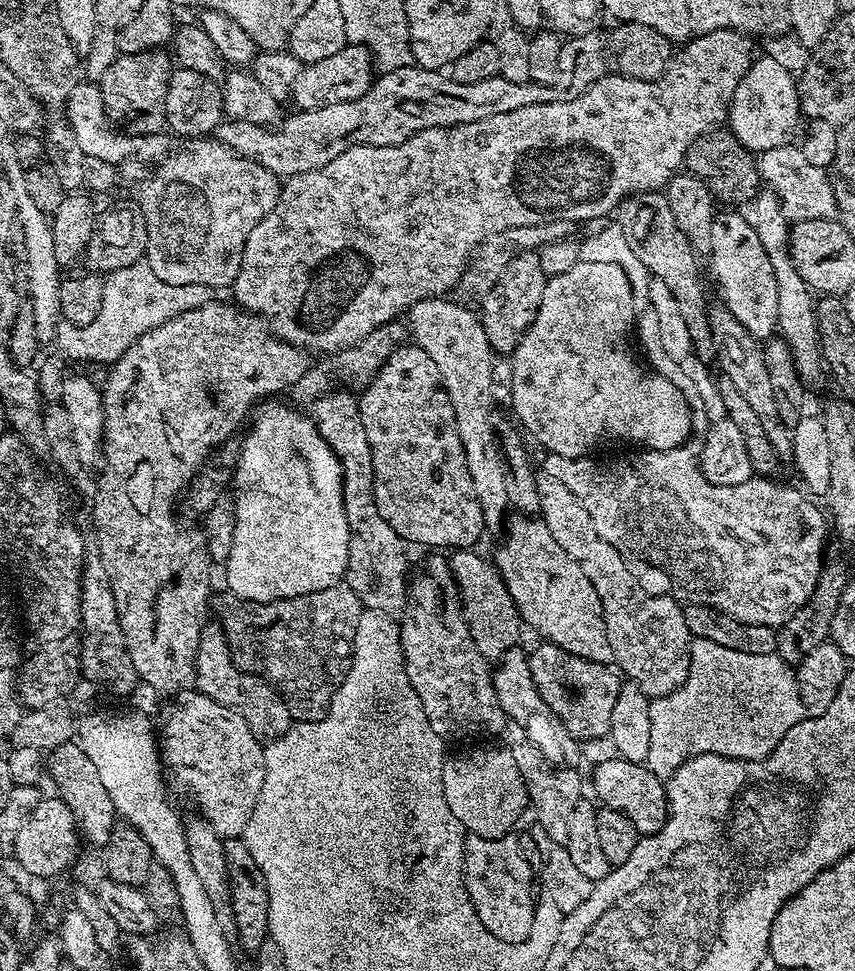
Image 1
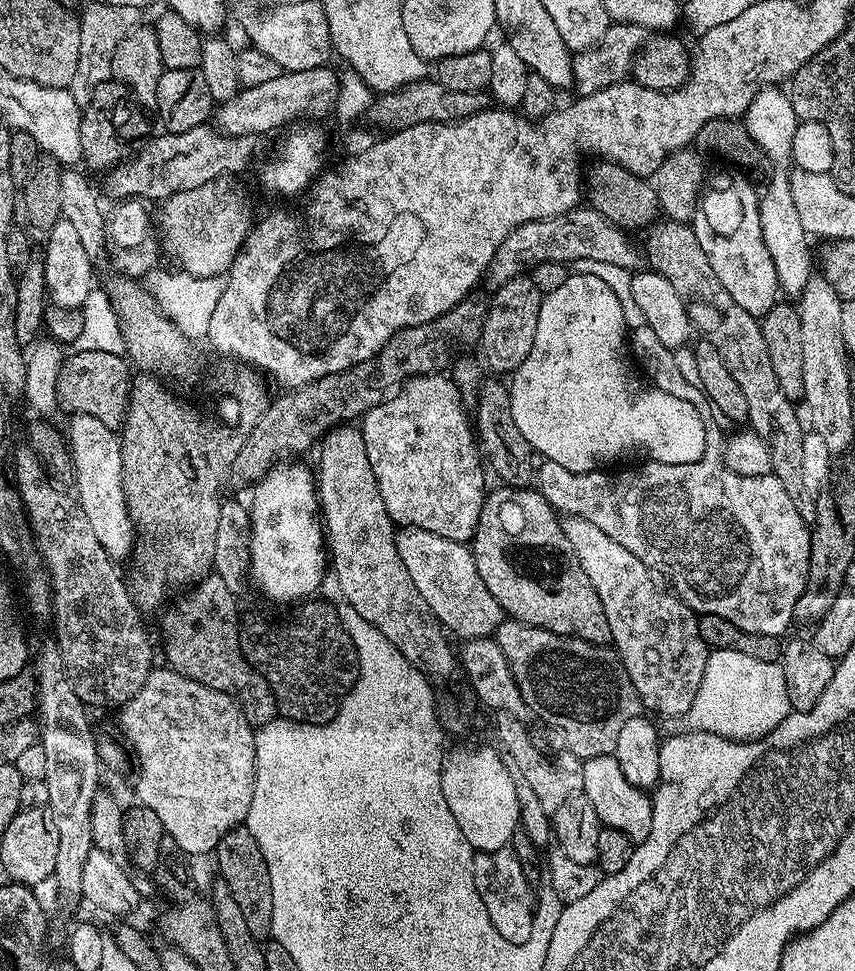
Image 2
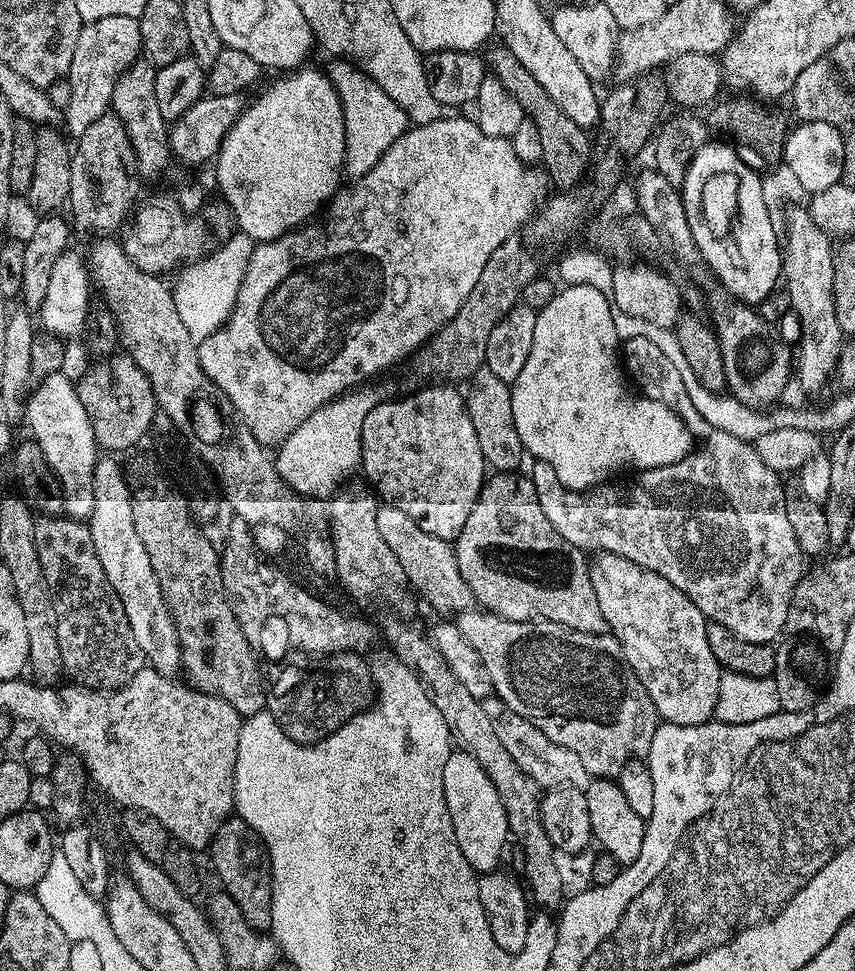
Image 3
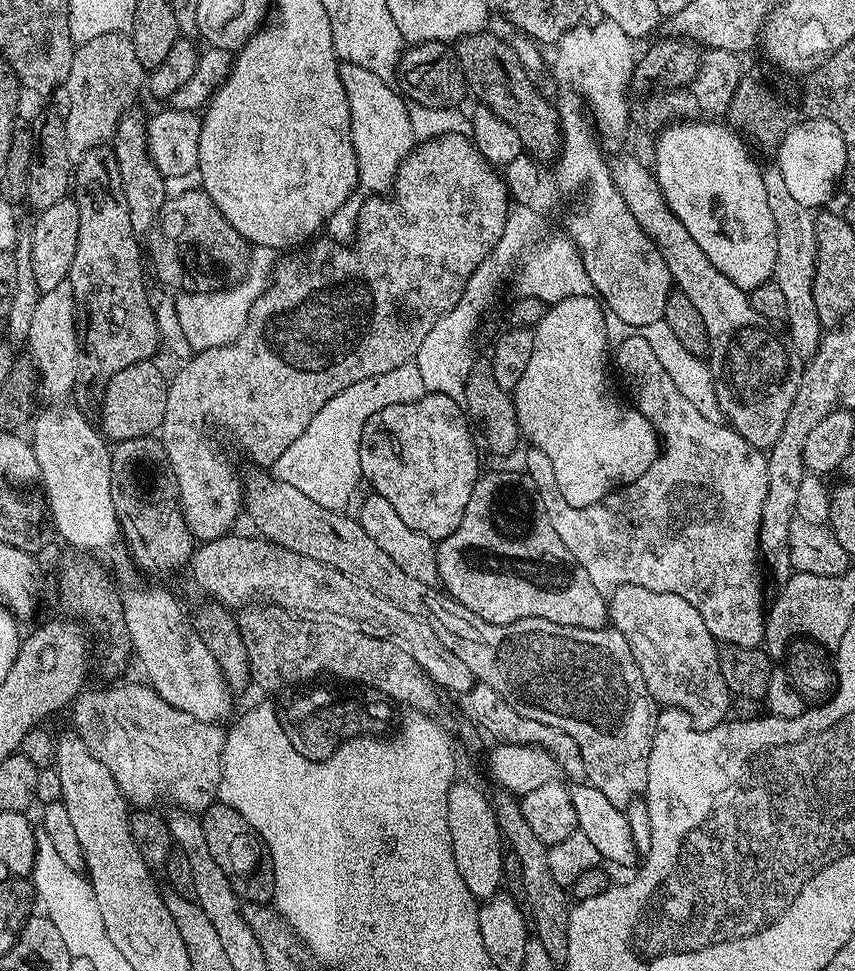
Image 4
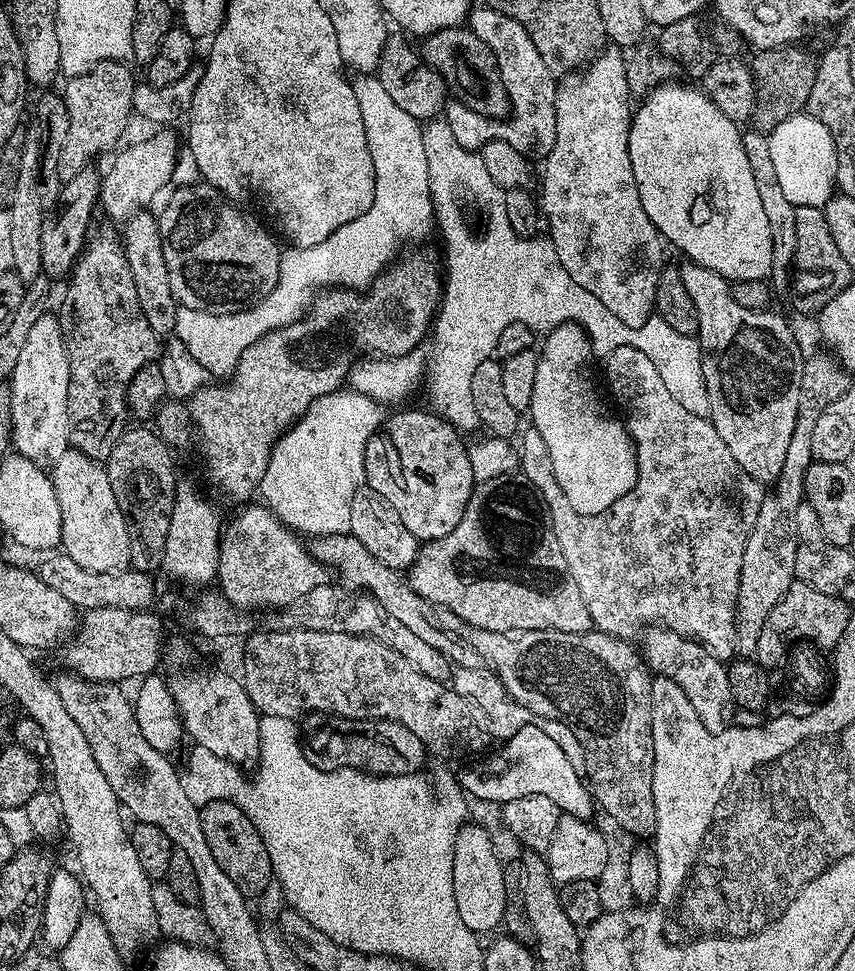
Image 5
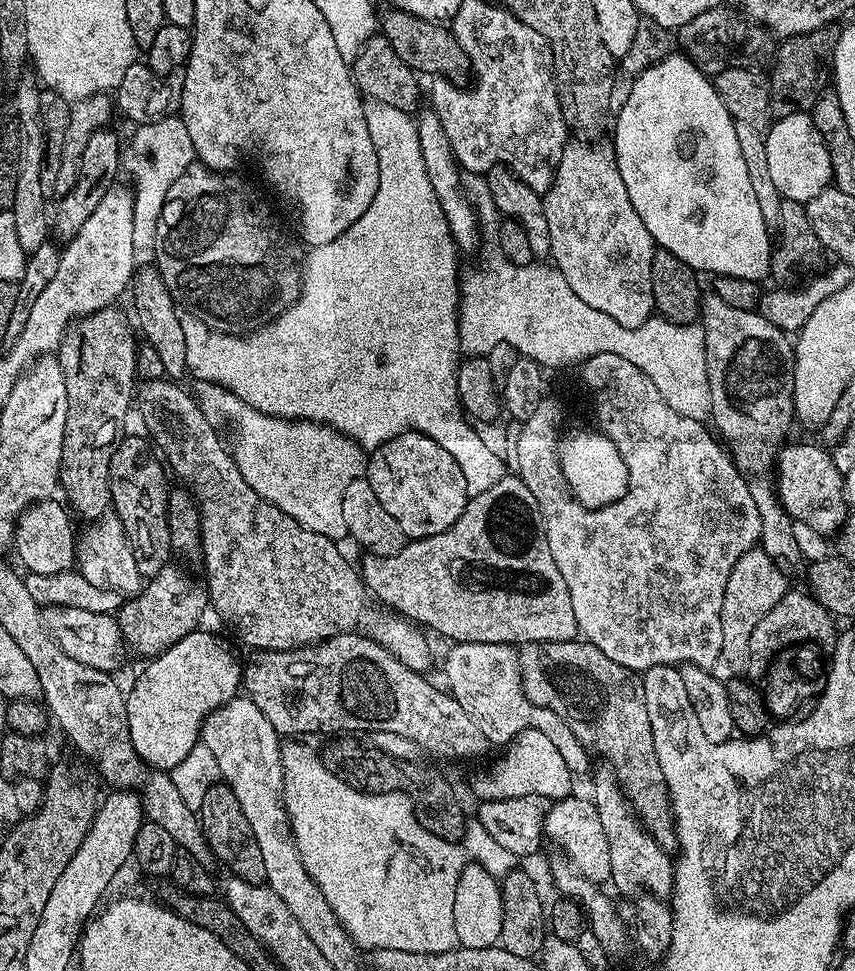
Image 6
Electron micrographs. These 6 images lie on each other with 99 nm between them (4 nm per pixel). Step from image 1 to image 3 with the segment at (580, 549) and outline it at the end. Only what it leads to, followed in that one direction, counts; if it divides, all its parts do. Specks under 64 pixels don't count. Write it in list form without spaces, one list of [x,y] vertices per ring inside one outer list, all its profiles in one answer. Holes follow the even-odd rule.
[[[601,551],[595,558],[597,560],[593,559],[590,567],[594,594],[598,594],[602,618],[606,618],[608,632],[623,646],[626,662],[634,674],[638,674],[642,686],[646,686],[646,694],[650,694],[650,702],[654,702],[657,717],[663,723],[678,726],[709,723],[716,714],[722,669],[710,650],[710,642],[706,642],[706,626],[709,621],[705,620],[702,610],[698,610],[698,606],[694,606],[686,594],[682,594],[681,590],[658,573],[614,553]]]

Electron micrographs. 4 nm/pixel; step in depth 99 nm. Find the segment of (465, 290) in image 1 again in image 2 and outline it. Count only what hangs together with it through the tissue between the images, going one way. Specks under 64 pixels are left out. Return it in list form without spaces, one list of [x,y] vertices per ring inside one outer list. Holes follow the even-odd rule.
[[[577,206],[561,216],[526,222],[509,232],[496,251],[486,273],[486,284],[488,280],[489,289],[498,289],[507,280],[531,273],[532,269],[542,266],[544,262],[572,266],[578,259],[592,259],[620,268],[635,269],[640,252],[627,236],[625,229],[612,224],[590,206]]]

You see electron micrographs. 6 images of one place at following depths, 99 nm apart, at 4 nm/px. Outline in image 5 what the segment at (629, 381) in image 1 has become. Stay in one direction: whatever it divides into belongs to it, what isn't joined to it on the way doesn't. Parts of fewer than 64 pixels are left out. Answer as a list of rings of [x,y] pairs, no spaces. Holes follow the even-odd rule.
[[[563,324],[555,328],[553,332],[547,333],[543,337],[544,345],[538,348],[536,358],[536,373],[534,374],[534,392],[530,394],[530,406],[528,412],[532,420],[531,427],[538,430],[538,434],[542,434],[542,442],[550,452],[550,462],[554,470],[554,478],[557,479],[558,486],[562,488],[562,493],[566,494],[566,502],[570,504],[574,511],[579,515],[586,515],[588,512],[601,512],[604,504],[612,504],[612,500],[616,500],[616,496],[620,496],[620,492],[624,492],[624,488],[628,488],[628,484],[632,484],[632,452],[628,452],[628,437],[626,430],[620,422],[615,418],[611,411],[604,409],[604,404],[600,401],[600,392],[596,389],[596,380],[592,377],[592,360],[594,361],[594,353],[592,351],[592,342],[588,339],[588,333],[580,327],[579,324]]]

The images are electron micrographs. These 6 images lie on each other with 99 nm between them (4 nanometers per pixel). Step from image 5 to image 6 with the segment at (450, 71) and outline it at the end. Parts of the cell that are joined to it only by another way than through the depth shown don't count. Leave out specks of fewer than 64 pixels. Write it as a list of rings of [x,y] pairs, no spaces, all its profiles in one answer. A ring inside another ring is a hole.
[[[385,8],[378,20],[379,31],[389,40],[398,57],[406,62],[406,66],[417,74],[429,72],[429,77],[440,77],[452,81],[453,84],[463,85],[467,81],[464,79],[469,79],[468,59],[462,46],[458,46],[451,27],[434,20],[411,16],[401,8]]]

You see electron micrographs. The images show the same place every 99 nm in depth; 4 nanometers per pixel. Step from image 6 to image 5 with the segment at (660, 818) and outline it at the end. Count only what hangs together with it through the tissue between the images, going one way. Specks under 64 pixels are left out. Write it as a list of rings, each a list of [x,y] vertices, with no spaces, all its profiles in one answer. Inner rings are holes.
[[[336,533],[333,536],[317,536],[307,541],[308,551],[312,557],[323,564],[325,568],[336,572],[341,581],[347,587],[361,592],[369,592],[377,602],[382,606],[382,610],[386,610],[386,614],[391,614],[393,618],[398,618],[398,622],[402,622],[402,626],[408,627],[412,634],[422,638],[422,642],[430,642],[430,646],[434,646],[434,650],[438,650],[444,655],[449,662],[461,668],[481,668],[487,672],[492,672],[495,676],[499,676],[502,686],[506,686],[515,700],[522,706],[526,706],[526,710],[532,712],[533,717],[539,718],[541,721],[557,720],[562,722],[570,730],[574,730],[574,734],[582,742],[582,750],[586,754],[588,761],[586,762],[586,770],[583,775],[586,777],[586,783],[592,790],[595,803],[598,805],[599,811],[606,815],[610,815],[622,826],[622,829],[628,831],[635,838],[655,837],[656,834],[656,815],[654,814],[654,742],[652,741],[652,707],[650,706],[650,694],[652,693],[652,676],[647,664],[644,663],[641,653],[632,649],[633,645],[627,641],[620,640],[616,636],[607,636],[604,632],[589,630],[586,632],[563,632],[562,630],[510,630],[509,632],[495,632],[494,630],[478,630],[474,626],[470,626],[462,618],[458,618],[458,614],[454,614],[445,608],[438,608],[431,604],[426,598],[422,598],[422,594],[418,594],[408,584],[407,579],[397,569],[386,566],[386,562],[378,562],[378,558],[374,558],[374,554],[370,554],[370,550],[366,550],[366,546],[362,546],[362,542],[358,538],[354,538],[349,533]]]

